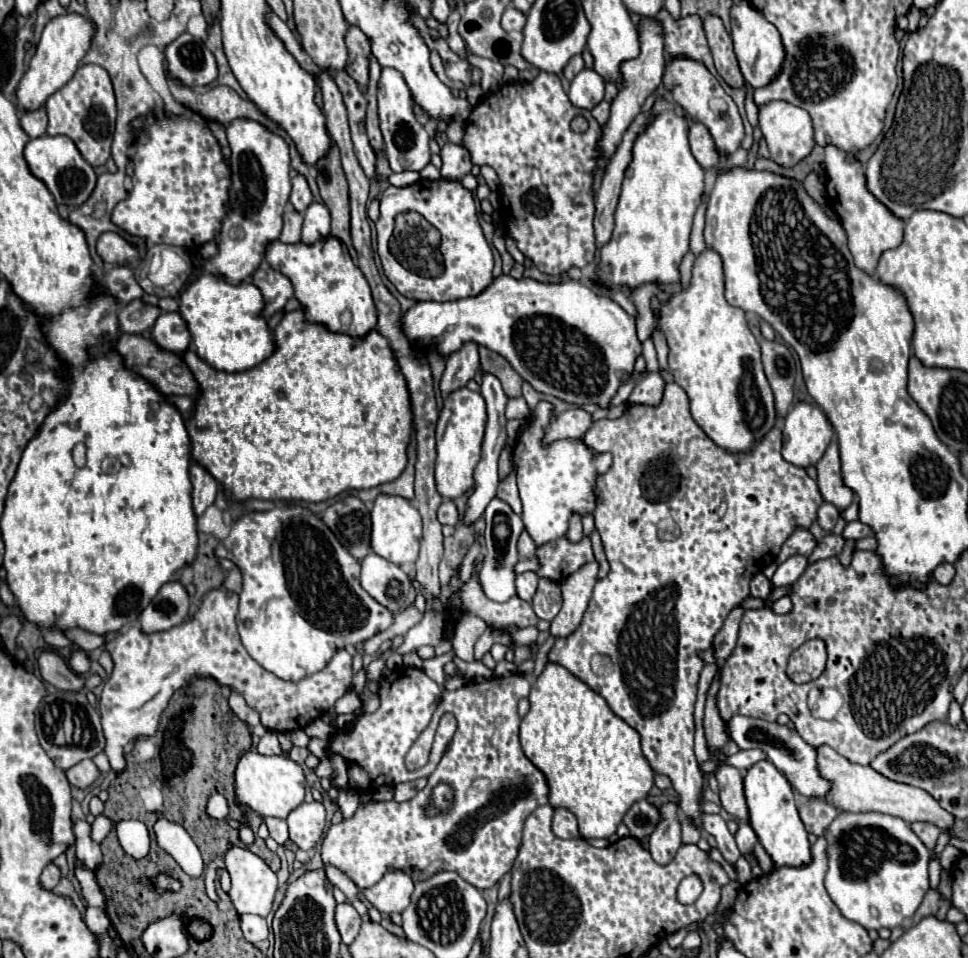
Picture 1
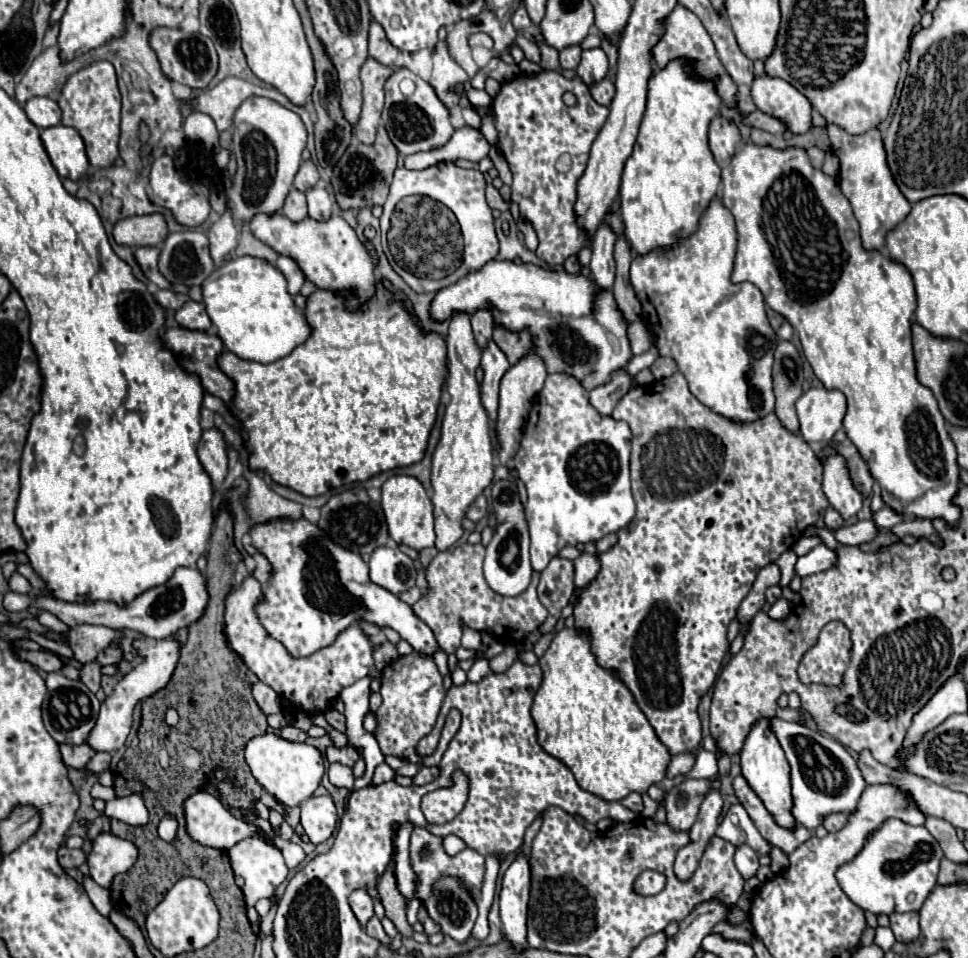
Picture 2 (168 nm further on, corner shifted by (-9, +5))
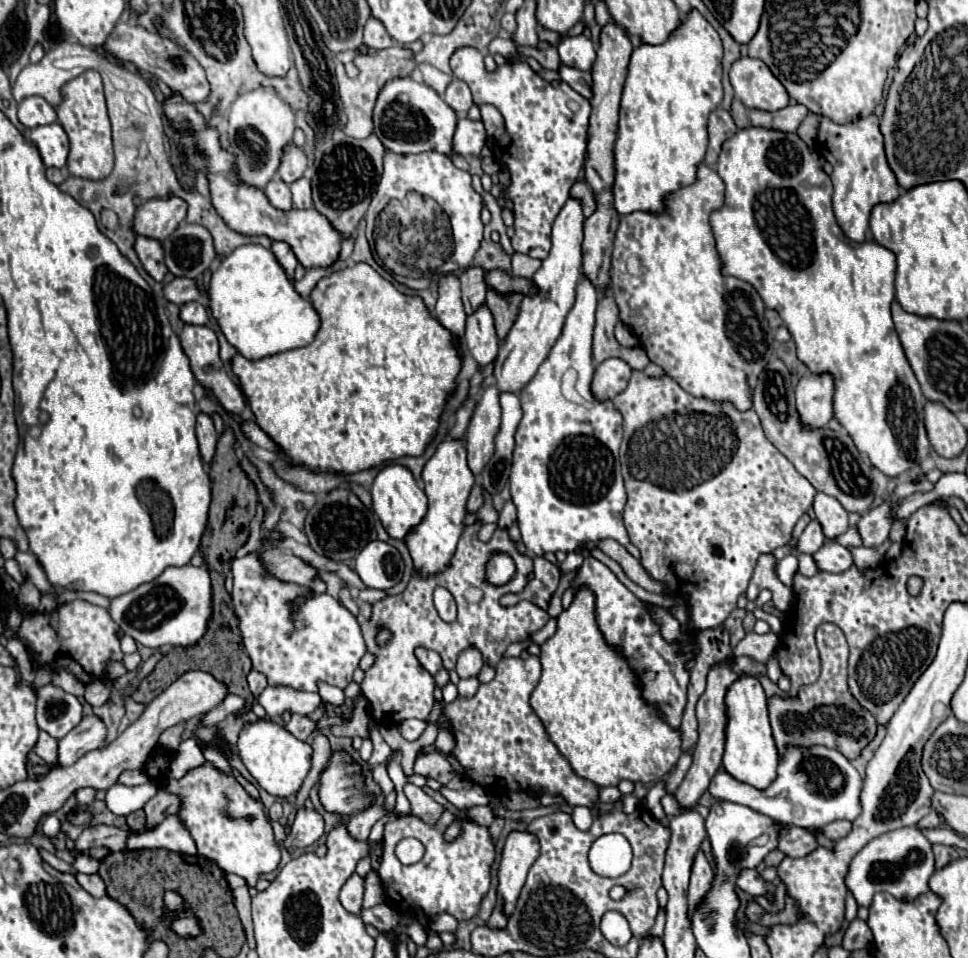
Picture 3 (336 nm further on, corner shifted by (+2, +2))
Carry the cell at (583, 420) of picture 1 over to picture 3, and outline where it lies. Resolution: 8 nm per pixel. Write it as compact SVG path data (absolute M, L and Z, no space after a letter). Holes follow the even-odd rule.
M607 359L607 361L599 363L597 369L595 369L593 383L591 383L591 393L599 401L605 401L607 395L609 395L609 399L613 399L627 387L629 377L631 377L631 369L625 361Z

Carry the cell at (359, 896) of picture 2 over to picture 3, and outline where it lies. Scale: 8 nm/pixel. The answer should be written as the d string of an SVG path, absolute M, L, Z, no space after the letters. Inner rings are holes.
M355 873L341 889L339 901L349 913L361 913L361 903L363 903L363 879Z

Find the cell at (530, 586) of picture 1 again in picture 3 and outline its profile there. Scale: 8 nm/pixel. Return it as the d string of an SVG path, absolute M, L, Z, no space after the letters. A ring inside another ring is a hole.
M581 275L581 281L577 285L577 299L575 299L575 305L573 309L569 311L567 319L565 319L565 325L563 325L563 333L561 337L557 339L557 343L553 345L549 357L543 361L543 365L539 367L539 371L535 373L533 381L529 381L529 385L525 385L525 389L521 389L519 393L519 399L521 399L521 409L523 409L523 419L517 427L517 433L515 433L515 451L513 451L513 463L511 463L511 497L513 497L513 503L517 507L517 523L519 523L519 531L521 531L521 541L523 545L527 547L529 553L537 555L537 557L543 557L547 551L577 551L577 549L583 549L587 543L597 543L601 539L615 539L619 541L625 549L629 549L629 553L633 553L633 557L639 557L637 553L637 547L631 545L627 533L625 533L625 527L623 527L623 509L625 509L625 487L623 487L623 479L621 479L621 465L619 465L619 445L621 445L621 415L617 413L617 409L613 407L611 401L597 401L591 391L589 391L589 385L591 385L591 379L593 379L593 363L591 363L591 337L593 337L593 325L595 325L595 307L597 307L597 287L591 283L591 279L587 275ZM573 369L577 373L577 381L575 381L575 389L579 393L579 397L583 399L583 403L573 403L573 401L567 401L561 393L561 381L563 381L563 373Z

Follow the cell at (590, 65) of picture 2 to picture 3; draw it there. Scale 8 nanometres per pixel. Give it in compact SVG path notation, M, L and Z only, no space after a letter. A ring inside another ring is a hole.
M585 35L565 37L557 49L559 49L563 65L575 67L581 71L591 71L595 61L595 47Z

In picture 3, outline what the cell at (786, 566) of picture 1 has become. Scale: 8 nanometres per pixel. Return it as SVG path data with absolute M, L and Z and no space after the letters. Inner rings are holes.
M825 541L823 547L813 553L813 559L821 571L829 571L829 573L841 573L849 569L849 565L853 565L849 549L845 549L835 541Z

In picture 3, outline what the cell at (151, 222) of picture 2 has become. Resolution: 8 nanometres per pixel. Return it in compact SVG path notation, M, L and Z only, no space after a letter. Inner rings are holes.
M171 197L167 201L163 199L147 201L135 211L133 231L137 235L163 241L185 219L185 213L187 213L187 203L177 197Z

